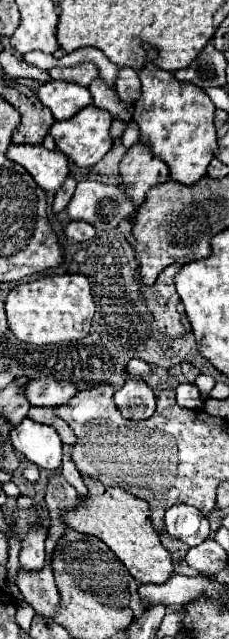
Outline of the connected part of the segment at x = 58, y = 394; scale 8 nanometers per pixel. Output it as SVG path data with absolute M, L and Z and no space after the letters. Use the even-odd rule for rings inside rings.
M43 377L43 379L31 379L27 385L23 385L23 393L27 393L27 401L31 405L41 407L55 407L67 403L77 389L71 383L57 383L55 379Z

